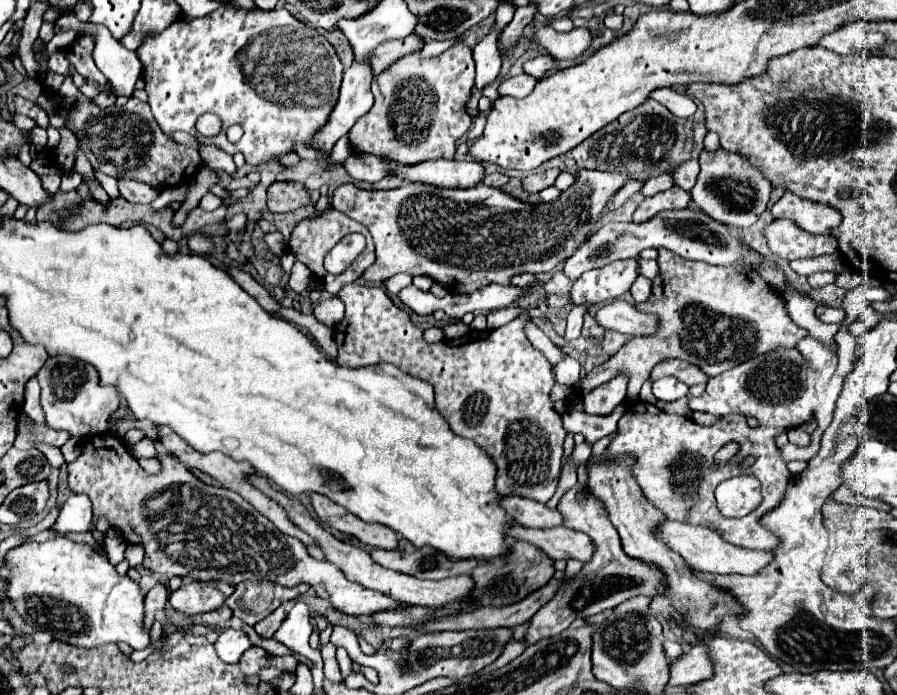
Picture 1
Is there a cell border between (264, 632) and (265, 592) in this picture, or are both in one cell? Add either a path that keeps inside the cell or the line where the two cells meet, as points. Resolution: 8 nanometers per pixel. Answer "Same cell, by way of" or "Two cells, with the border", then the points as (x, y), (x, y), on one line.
Two cells, with the border (253, 626), (265, 619), (265, 617), (272, 615), (273, 611), (276, 611), (284, 602), (296, 600)

